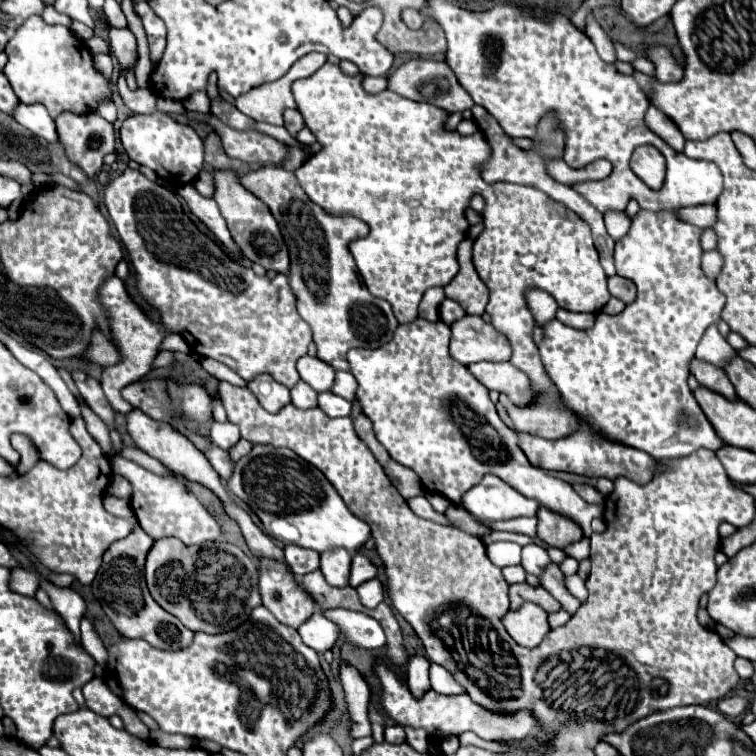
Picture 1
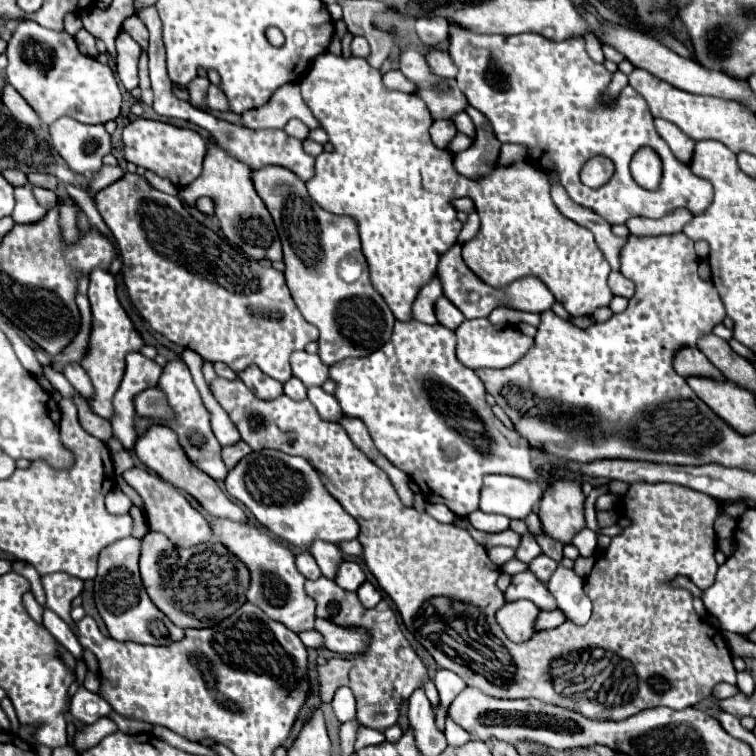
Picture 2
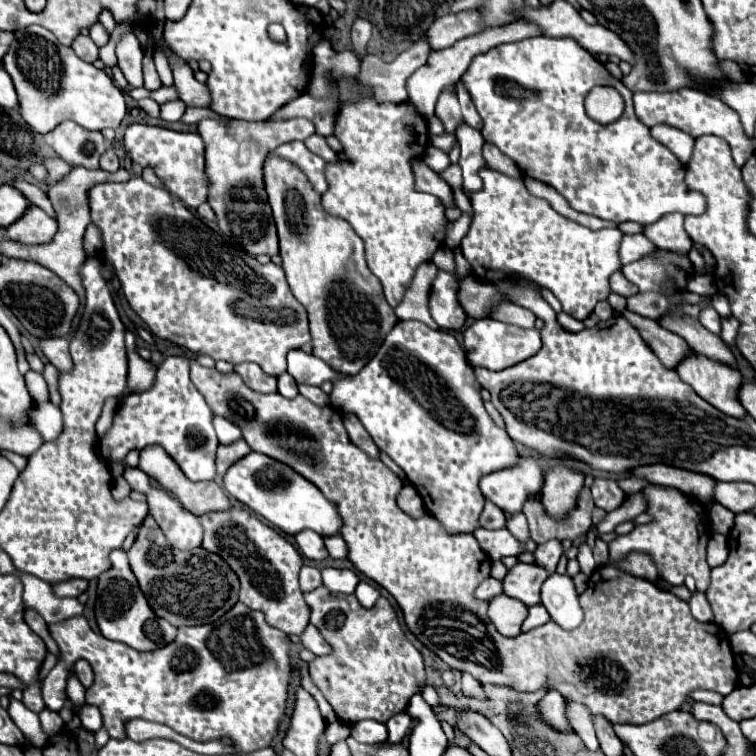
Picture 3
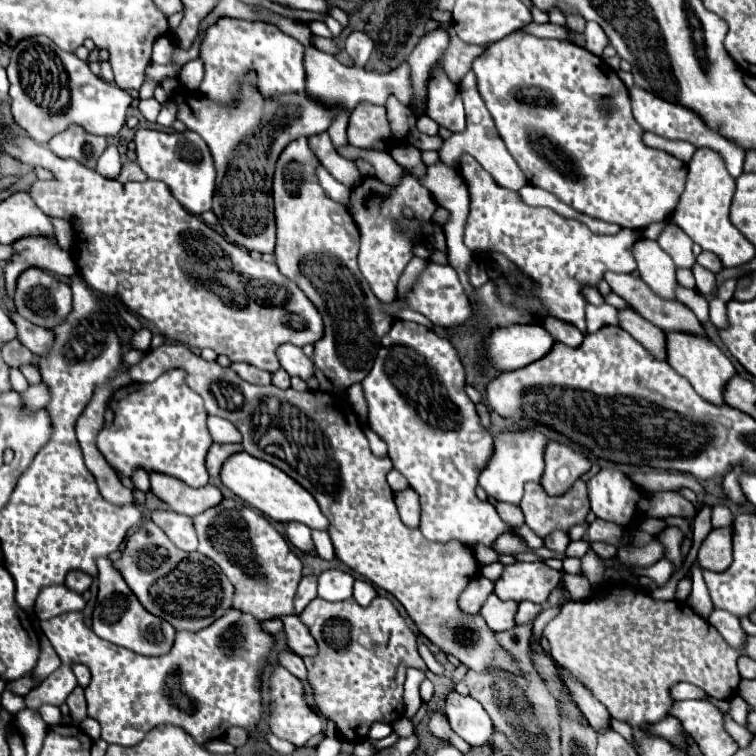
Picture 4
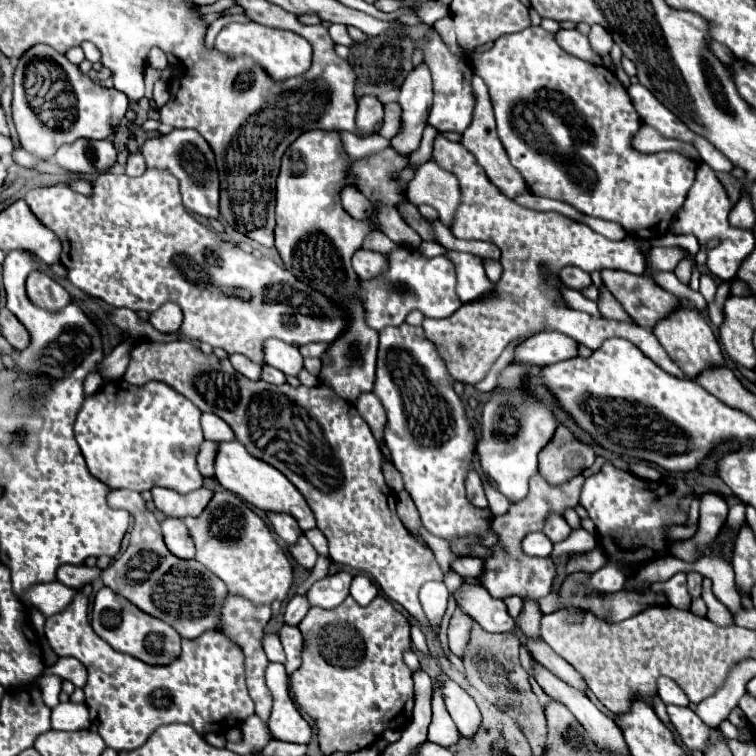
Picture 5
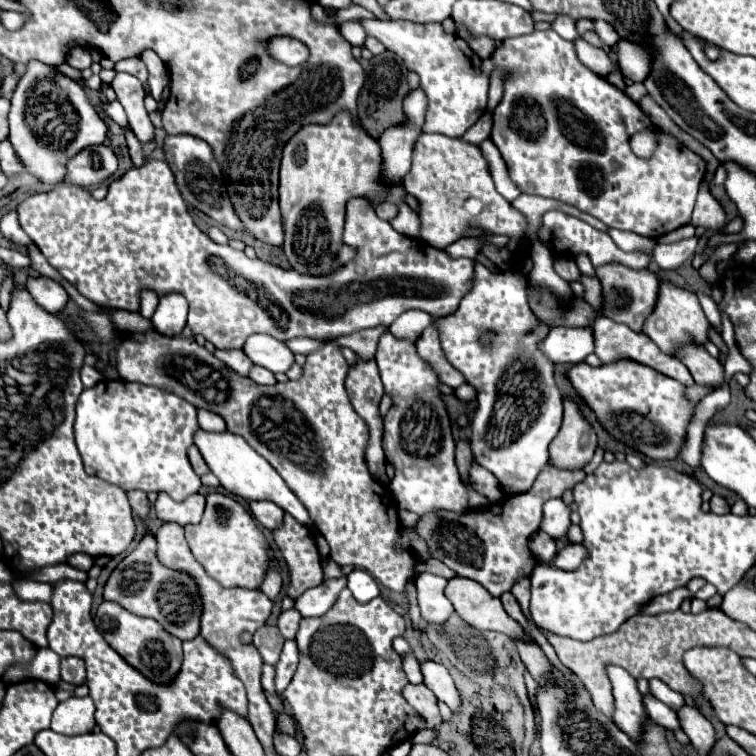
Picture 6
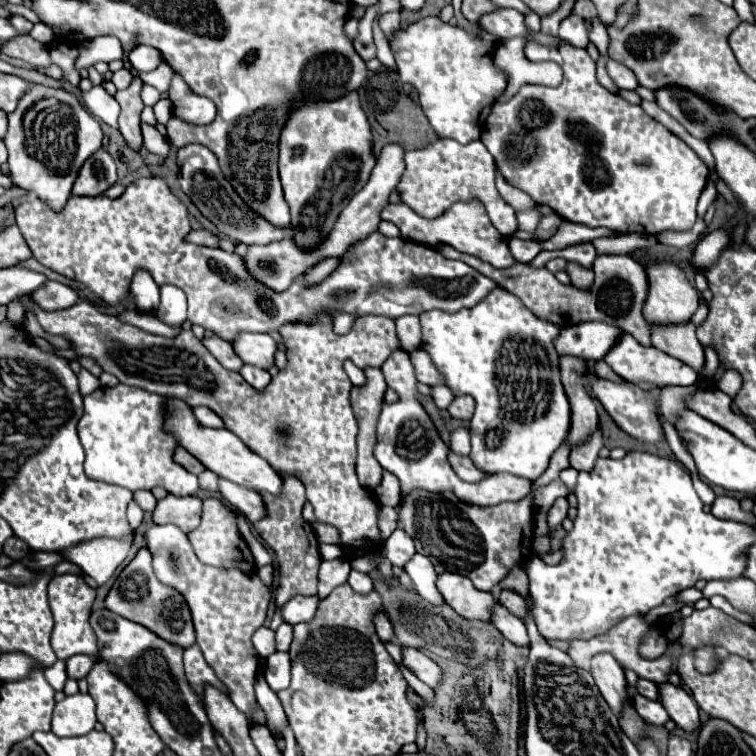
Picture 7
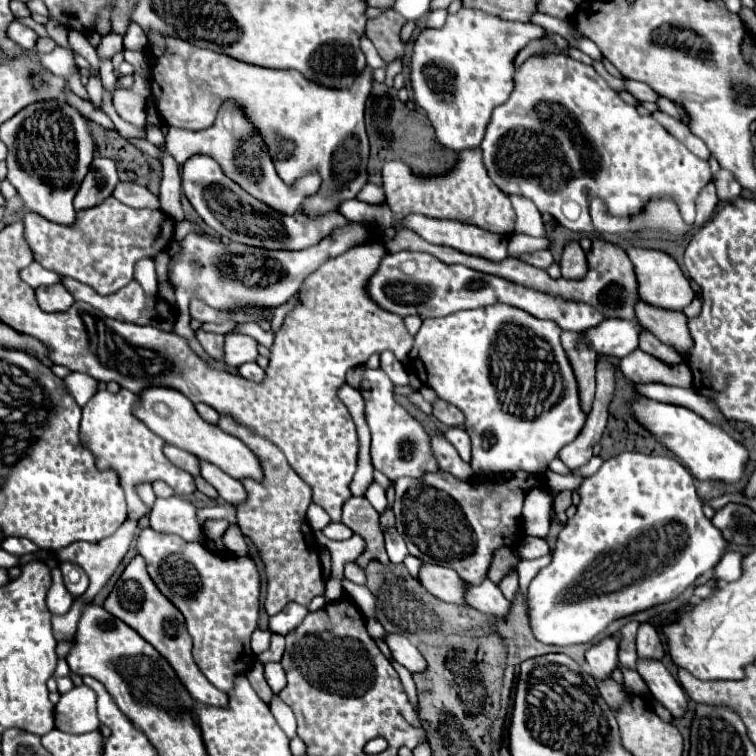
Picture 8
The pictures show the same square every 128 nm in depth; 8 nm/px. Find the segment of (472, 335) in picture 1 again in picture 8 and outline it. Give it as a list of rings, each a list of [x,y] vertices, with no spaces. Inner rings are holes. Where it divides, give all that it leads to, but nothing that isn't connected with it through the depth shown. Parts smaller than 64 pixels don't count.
[[[610,318],[604,320],[604,324],[590,328],[588,332],[582,332],[592,340],[592,346],[600,356],[628,356],[638,348],[638,338],[644,332],[644,326],[638,320],[622,320],[622,318]]]

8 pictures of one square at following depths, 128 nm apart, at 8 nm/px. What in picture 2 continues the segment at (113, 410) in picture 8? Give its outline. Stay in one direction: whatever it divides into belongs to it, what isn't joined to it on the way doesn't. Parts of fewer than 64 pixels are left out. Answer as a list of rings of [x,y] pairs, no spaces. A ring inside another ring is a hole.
[[[172,360],[164,366],[162,370],[162,376],[160,376],[160,382],[158,382],[158,388],[166,394],[166,400],[168,400],[168,406],[172,408],[174,416],[170,420],[162,420],[162,418],[138,418],[134,428],[136,428],[136,434],[142,436],[152,424],[158,424],[158,426],[168,426],[176,432],[178,436],[178,442],[182,446],[182,450],[186,452],[188,460],[204,474],[208,474],[210,478],[214,478],[216,482],[222,482],[228,474],[228,470],[224,468],[224,462],[220,460],[220,444],[210,428],[210,412],[206,410],[202,398],[200,398],[200,392],[190,376],[190,370],[184,362],[180,360]]]

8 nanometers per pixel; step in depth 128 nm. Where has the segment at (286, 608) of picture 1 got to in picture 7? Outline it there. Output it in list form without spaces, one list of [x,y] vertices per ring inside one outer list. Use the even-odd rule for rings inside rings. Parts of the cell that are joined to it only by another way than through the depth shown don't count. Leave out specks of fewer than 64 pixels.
[[[208,498],[204,500],[202,506],[202,522],[200,526],[188,534],[196,556],[200,558],[200,562],[216,566],[216,568],[240,568],[242,572],[252,572],[254,570],[254,558],[250,548],[246,546],[246,542],[240,538],[236,520],[232,516],[232,508],[226,506],[224,502],[216,500],[216,498]]]

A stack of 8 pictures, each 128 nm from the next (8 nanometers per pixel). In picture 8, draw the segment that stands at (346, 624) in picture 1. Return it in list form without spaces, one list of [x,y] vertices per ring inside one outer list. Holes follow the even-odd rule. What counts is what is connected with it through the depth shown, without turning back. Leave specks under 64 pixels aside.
[[[272,662],[272,664],[264,664],[264,676],[272,688],[274,694],[278,694],[284,686],[286,686],[286,674],[282,670],[282,666],[278,662]]]

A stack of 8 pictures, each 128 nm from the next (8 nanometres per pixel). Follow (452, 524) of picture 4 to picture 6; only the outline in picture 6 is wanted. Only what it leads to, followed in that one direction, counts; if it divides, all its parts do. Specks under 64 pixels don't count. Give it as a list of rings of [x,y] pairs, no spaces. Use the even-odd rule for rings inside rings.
[[[380,338],[376,364],[394,406],[384,416],[384,452],[388,464],[394,466],[394,480],[388,490],[392,492],[398,508],[416,512],[468,510],[468,490],[464,488],[456,462],[454,438],[450,430],[448,412],[438,392],[438,376],[420,360],[416,346],[398,338]],[[412,396],[412,398],[410,398]],[[538,530],[530,540],[530,550],[536,554],[538,562],[552,562],[552,558],[556,556],[556,541],[546,532]]]

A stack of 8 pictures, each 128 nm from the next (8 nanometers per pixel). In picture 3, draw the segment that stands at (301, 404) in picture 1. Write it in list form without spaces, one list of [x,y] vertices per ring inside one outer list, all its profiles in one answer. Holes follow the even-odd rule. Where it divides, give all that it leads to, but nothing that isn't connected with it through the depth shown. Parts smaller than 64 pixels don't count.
[[[288,372],[280,374],[278,376],[278,392],[286,398],[294,398],[298,394],[298,388],[296,388],[296,380],[292,380],[292,376]]]

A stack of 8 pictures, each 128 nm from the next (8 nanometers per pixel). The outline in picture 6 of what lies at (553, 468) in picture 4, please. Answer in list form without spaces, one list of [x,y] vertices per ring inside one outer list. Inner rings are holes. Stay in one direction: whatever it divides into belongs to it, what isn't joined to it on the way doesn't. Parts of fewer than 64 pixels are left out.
[[[566,396],[564,398],[564,422],[562,422],[562,428],[556,436],[556,440],[552,440],[552,444],[550,444],[550,462],[560,464],[560,468],[584,468],[584,464],[592,458],[592,454],[596,450],[596,442],[598,442],[596,432],[590,426],[590,422],[582,416],[576,400]]]

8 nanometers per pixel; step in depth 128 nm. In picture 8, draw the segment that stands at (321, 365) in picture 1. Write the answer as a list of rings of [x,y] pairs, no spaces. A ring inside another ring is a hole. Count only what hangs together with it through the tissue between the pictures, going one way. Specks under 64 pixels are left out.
[[[228,334],[224,342],[224,364],[238,368],[240,364],[254,362],[258,358],[258,342],[246,334]]]

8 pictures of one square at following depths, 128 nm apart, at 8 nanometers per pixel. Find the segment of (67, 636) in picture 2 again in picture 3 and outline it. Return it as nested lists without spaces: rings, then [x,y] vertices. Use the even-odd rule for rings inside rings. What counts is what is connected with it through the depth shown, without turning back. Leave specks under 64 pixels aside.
[[[80,659],[74,665],[74,672],[76,674],[76,678],[82,682],[82,686],[84,688],[90,688],[94,681],[94,673],[92,667],[86,660]]]

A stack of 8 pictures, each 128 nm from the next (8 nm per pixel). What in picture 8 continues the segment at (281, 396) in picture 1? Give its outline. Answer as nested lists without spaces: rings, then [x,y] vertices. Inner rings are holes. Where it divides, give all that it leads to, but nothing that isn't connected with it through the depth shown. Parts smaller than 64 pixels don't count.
[[[196,330],[196,338],[202,344],[202,348],[218,362],[222,364],[222,354],[224,354],[224,336],[206,332],[206,330]]]

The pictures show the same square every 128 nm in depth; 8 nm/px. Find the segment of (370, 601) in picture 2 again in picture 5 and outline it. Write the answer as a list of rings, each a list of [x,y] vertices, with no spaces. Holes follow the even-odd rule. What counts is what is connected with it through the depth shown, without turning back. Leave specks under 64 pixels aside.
[[[356,574],[356,576],[352,578],[350,596],[352,596],[358,604],[368,606],[368,602],[378,596],[378,588],[376,588],[376,584],[370,580],[370,576],[366,576],[366,574]]]

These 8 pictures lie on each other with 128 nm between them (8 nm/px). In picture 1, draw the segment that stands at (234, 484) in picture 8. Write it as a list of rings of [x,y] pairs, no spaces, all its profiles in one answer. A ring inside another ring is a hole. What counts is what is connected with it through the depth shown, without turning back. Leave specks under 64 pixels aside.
[[[334,548],[334,550],[322,552],[320,554],[320,570],[322,570],[326,582],[336,588],[348,586],[350,562],[352,562],[352,554],[344,548]]]

